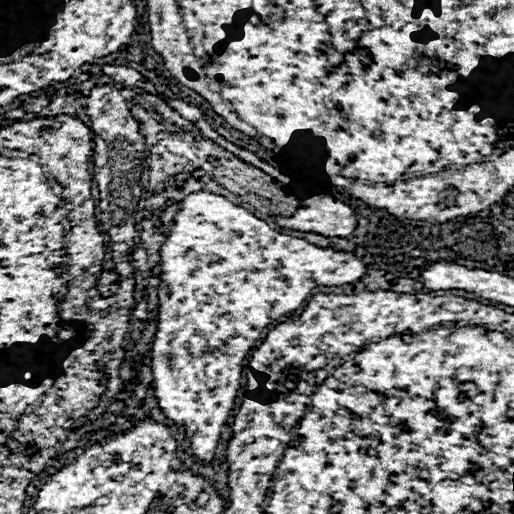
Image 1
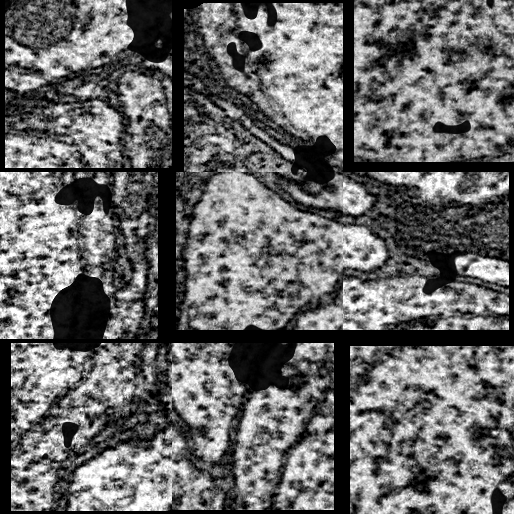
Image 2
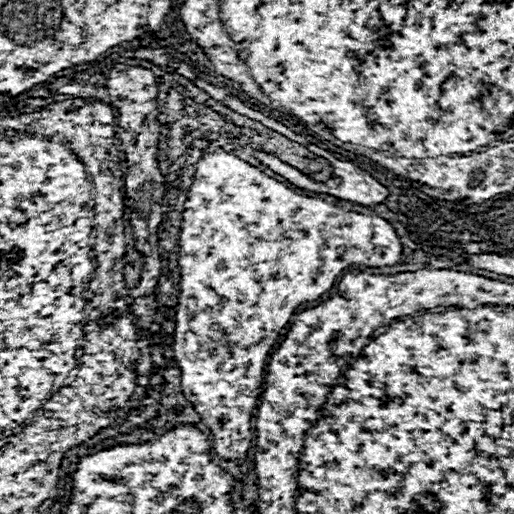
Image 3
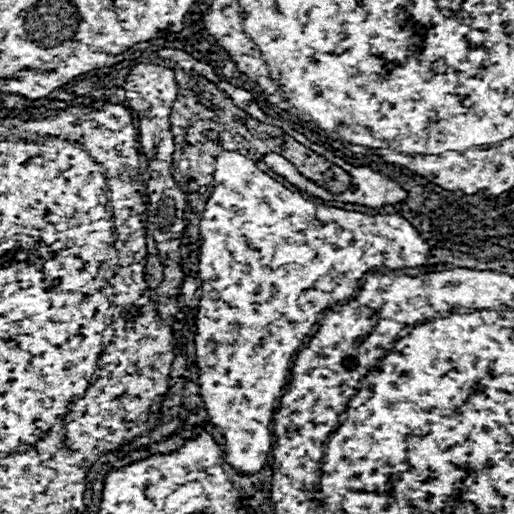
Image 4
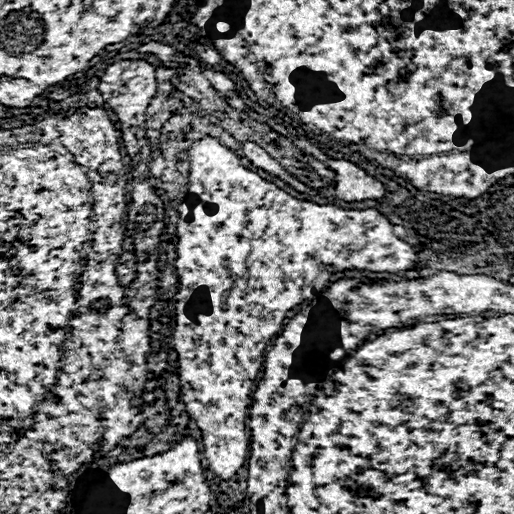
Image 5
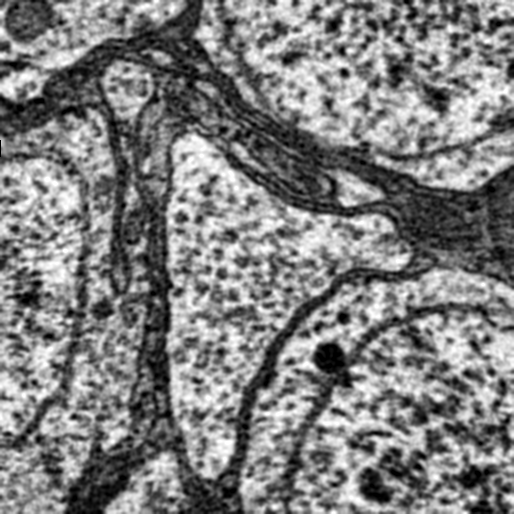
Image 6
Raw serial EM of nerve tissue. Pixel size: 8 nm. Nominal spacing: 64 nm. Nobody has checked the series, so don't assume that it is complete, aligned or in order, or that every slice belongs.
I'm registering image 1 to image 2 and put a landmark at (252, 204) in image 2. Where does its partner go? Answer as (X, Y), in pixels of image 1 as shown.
(223, 222)

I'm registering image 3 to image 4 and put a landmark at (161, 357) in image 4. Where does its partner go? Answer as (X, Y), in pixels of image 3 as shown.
(138, 359)

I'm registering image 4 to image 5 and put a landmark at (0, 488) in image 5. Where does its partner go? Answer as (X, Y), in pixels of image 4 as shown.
(22, 487)

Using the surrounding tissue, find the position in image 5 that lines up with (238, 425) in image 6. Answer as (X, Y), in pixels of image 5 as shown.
(246, 429)

